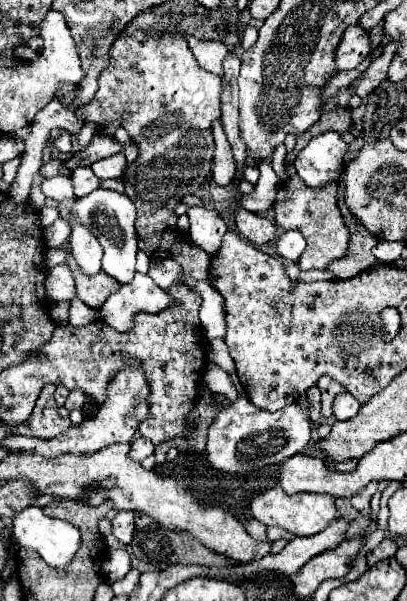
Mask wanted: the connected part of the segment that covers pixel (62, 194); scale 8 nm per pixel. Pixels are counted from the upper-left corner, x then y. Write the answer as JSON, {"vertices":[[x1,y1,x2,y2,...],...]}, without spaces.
{"vertices":[[45,178,41,184,39,184,41,192,47,196,47,198,53,198,53,200,63,200,63,198,69,198,73,196,73,188,71,188,71,180,69,178]]}

